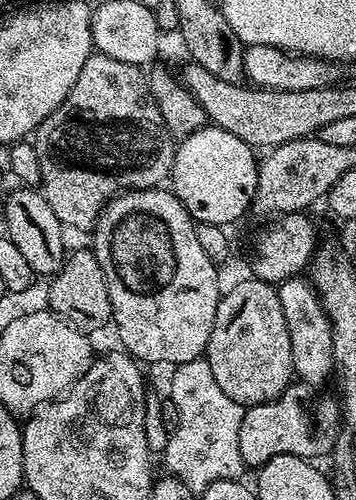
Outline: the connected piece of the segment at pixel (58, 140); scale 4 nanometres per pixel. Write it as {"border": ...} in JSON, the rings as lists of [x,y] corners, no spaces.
{"border":[[[95,52],[83,64],[75,88],[67,92],[67,100],[35,131],[35,145],[41,169],[39,187],[63,227],[92,231],[107,203],[126,190],[151,190],[173,173],[174,135],[163,124],[159,108],[149,91],[142,67],[132,66],[111,56]]]}

